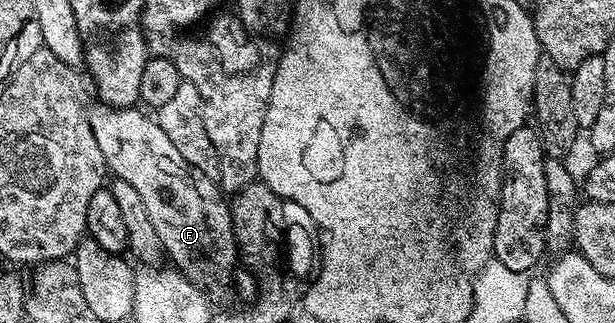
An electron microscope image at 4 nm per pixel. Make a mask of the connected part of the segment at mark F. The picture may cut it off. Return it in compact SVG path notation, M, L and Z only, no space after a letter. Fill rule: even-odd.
M97 103L89 107L90 130L94 130L94 138L98 142L98 150L102 150L104 167L115 179L130 182L134 190L138 190L142 203L146 205L146 214L150 218L150 226L154 226L154 234L158 234L160 246L165 257L168 256L176 271L203 288L209 294L228 292L232 286L232 276L238 267L236 239L232 229L232 210L225 193L213 177L202 170L190 166L182 154L170 142L166 130L162 130L159 119L148 116L147 111L139 107L110 108L106 104Z

